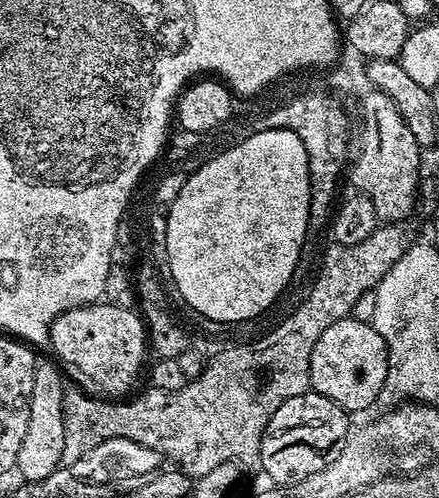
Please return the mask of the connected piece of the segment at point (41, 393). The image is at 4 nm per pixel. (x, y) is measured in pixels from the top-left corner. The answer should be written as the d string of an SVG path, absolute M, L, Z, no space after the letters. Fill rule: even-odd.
M39 357L34 364L34 375L32 376L32 400L30 401L30 411L28 412L28 432L24 432L24 444L20 444L20 452L18 453L17 473L22 473L21 476L25 481L35 482L36 480L44 480L44 476L48 476L54 470L59 469L63 465L62 453L64 452L64 412L62 411L62 392L64 389L64 381L58 375L58 370L49 362L48 359Z

